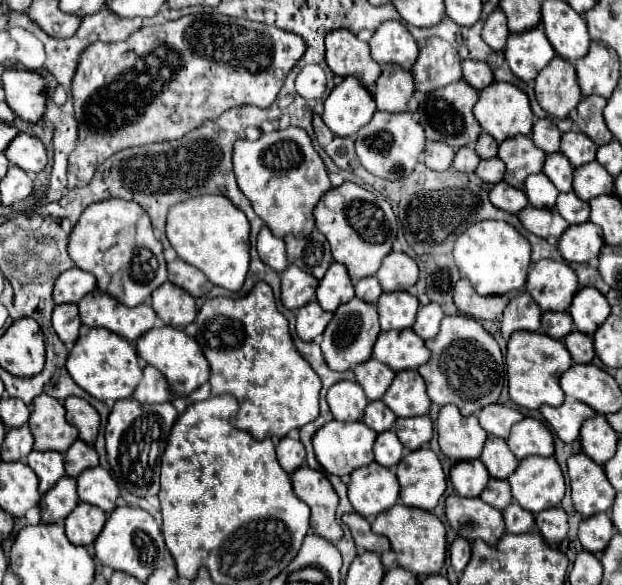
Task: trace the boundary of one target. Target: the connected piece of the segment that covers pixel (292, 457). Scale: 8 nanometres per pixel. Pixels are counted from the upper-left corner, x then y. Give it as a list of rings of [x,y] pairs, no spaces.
[[[289,436],[281,438],[277,444],[277,460],[281,464],[281,468],[291,474],[295,472],[303,462],[305,462],[305,448],[299,440],[293,440]]]

